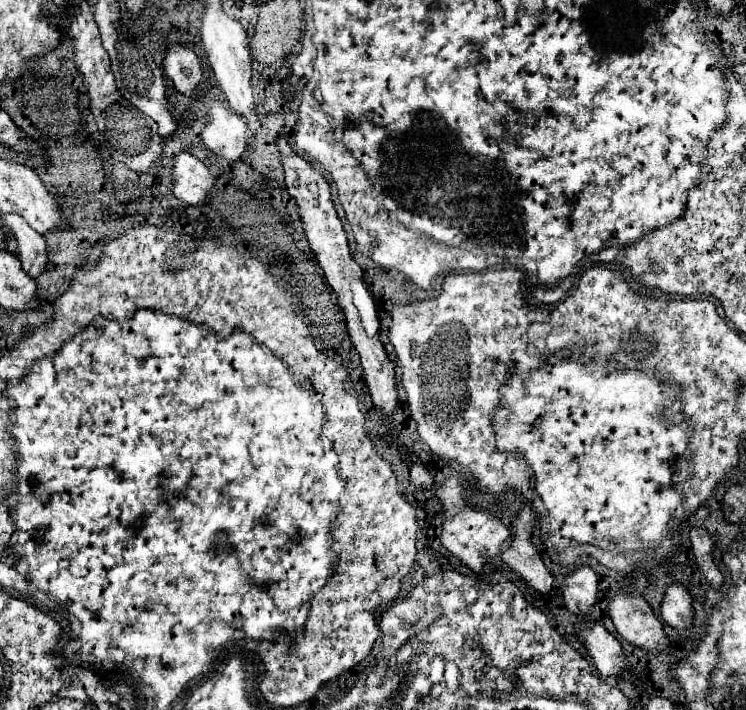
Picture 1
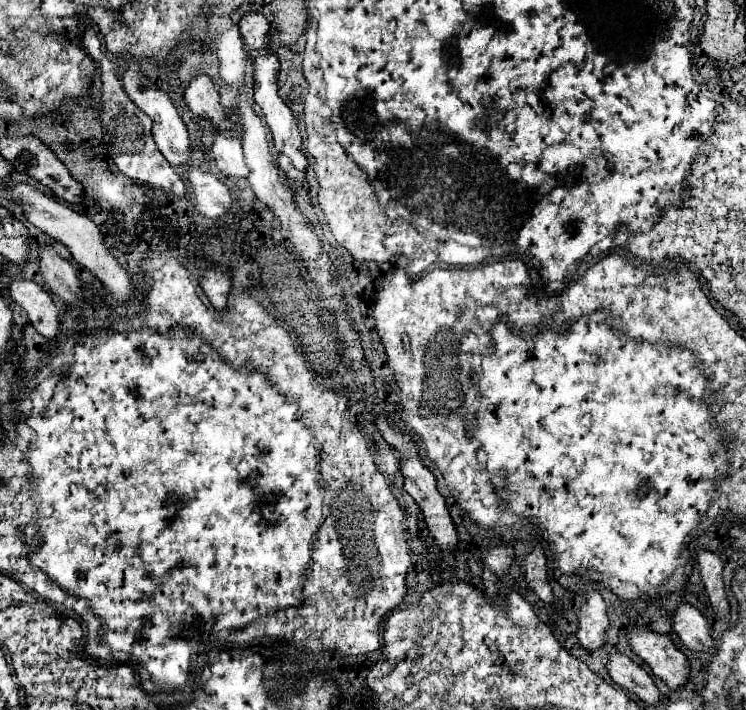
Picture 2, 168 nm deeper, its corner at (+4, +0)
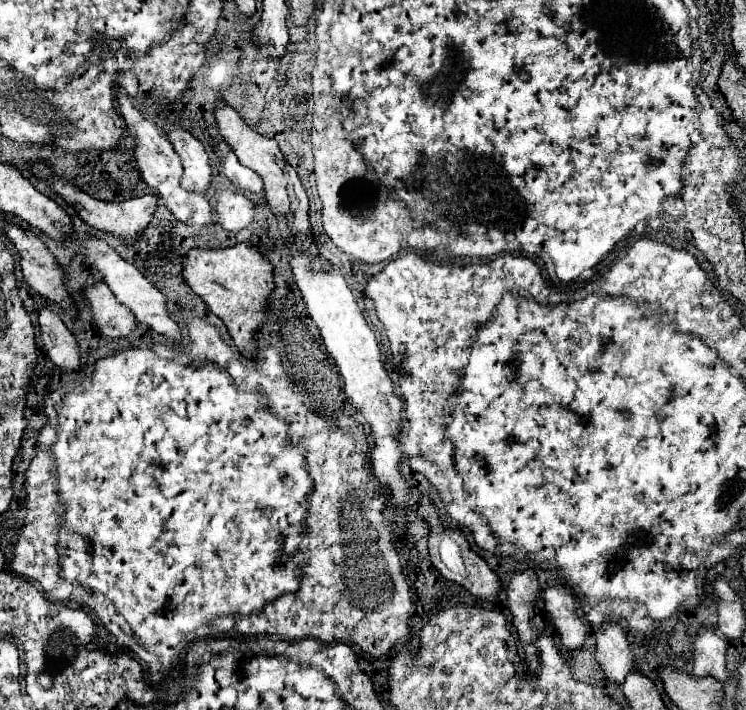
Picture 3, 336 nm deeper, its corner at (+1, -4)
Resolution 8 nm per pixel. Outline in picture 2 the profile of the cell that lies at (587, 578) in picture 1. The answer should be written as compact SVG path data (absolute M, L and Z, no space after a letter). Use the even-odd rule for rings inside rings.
M593 588L585 592L585 600L577 610L577 638L587 650L595 650L603 646L605 630L609 628L609 618L605 614L605 602L601 594Z

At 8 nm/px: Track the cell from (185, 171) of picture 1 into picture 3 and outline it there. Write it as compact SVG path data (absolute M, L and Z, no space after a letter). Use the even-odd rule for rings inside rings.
M222 190L218 194L216 216L224 230L238 232L254 220L254 204L244 194L238 194L232 190Z

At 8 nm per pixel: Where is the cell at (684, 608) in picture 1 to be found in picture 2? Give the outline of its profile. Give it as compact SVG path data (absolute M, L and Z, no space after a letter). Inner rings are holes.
M681 604L671 614L671 622L673 622L673 632L681 638L681 642L687 648L709 650L713 646L713 638L709 634L705 616L691 604Z

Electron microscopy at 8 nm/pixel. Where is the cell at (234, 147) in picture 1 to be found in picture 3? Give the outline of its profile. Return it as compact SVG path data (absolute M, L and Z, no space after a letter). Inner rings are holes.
M230 152L230 154L226 156L224 174L226 174L228 180L230 180L236 188L240 188L240 190L246 190L246 192L252 192L252 194L262 194L262 192L264 192L264 182L262 182L262 178L260 178L254 170L250 170L250 168L246 168L246 166L240 166L240 162L238 162L238 158L236 158L234 152Z

